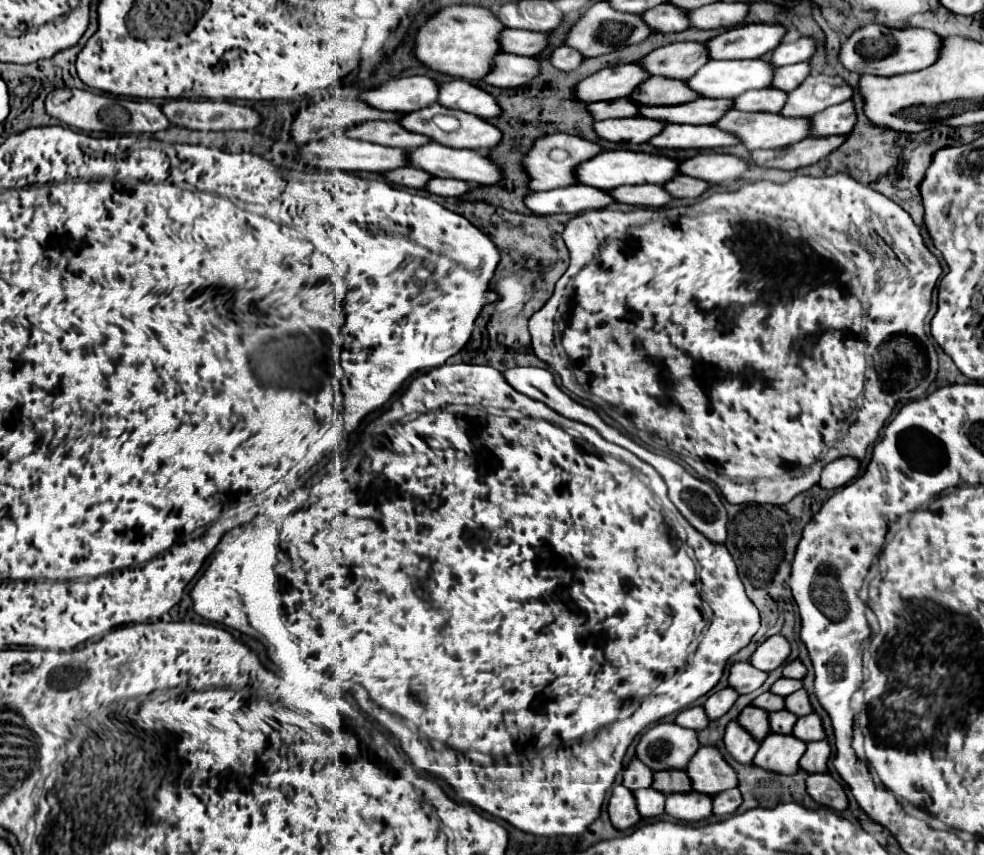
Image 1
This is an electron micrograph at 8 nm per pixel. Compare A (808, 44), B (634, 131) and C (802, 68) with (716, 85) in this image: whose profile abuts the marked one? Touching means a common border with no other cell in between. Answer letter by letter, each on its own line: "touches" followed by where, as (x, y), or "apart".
A: touches (769, 62)
B: apart
C: touches (771, 76)

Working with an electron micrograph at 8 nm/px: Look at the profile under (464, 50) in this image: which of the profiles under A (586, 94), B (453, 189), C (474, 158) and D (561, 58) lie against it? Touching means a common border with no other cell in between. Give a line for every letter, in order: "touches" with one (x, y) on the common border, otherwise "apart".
A: apart
B: apart
C: apart
D: apart

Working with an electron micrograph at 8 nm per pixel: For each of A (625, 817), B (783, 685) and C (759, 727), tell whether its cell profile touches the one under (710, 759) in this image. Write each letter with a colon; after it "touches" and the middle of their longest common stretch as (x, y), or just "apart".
A: apart
B: apart
C: apart

